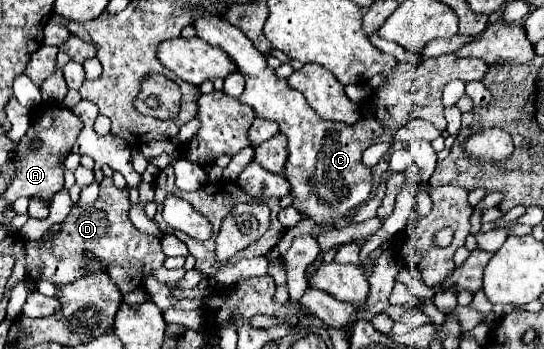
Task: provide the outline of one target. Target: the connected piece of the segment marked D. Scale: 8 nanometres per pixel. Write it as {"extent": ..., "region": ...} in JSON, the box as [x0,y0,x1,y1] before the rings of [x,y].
{"extent":[25,178,165,296],"region":[[[103,178],[101,192],[91,206],[73,206],[69,216],[61,222],[61,230],[45,240],[25,240],[25,260],[29,276],[33,280],[47,280],[51,284],[67,284],[81,276],[83,256],[89,254],[107,268],[113,284],[117,284],[121,296],[143,288],[143,280],[163,268],[165,254],[161,240],[139,232],[129,220],[129,188],[117,188],[111,178]]]}

